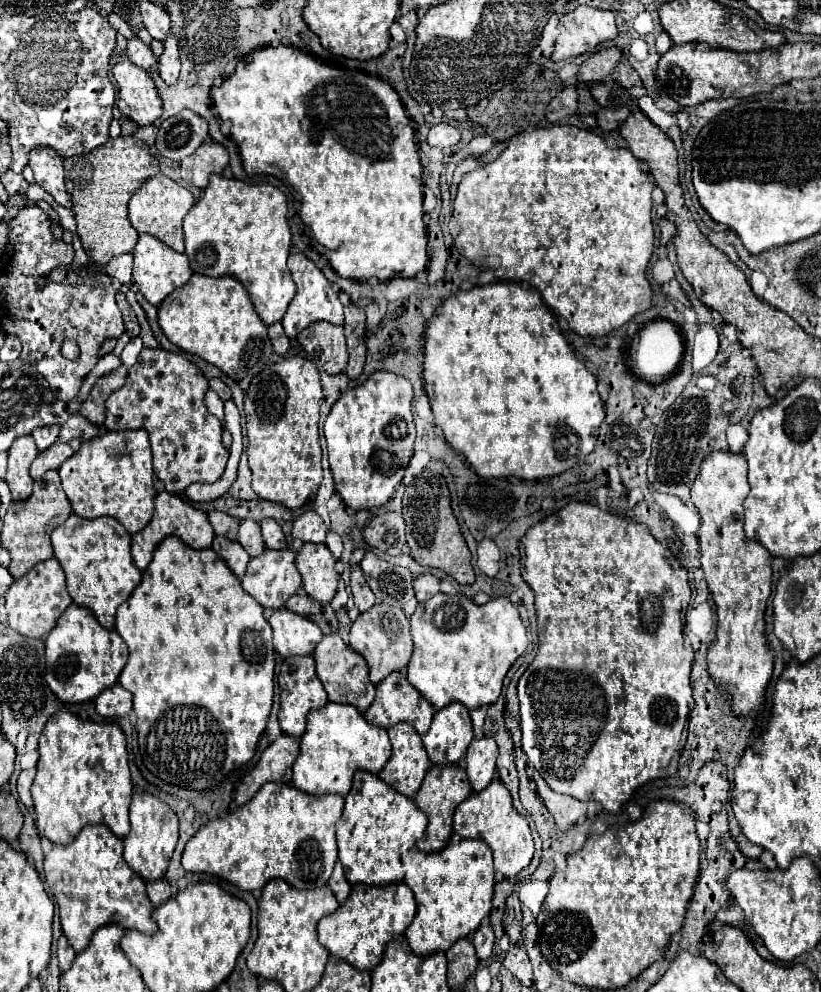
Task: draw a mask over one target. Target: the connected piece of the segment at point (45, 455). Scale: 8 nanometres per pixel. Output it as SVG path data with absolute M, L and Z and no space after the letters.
M54 443L50 449L46 449L46 451L42 451L36 459L34 459L34 463L32 463L32 467L30 467L30 477L36 481L36 479L40 479L46 471L50 471L50 469L58 469L68 457L72 457L76 453L76 449L74 449L74 443Z

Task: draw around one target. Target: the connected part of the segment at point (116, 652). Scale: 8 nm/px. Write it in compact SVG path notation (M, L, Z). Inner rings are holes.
M70 605L46 637L46 683L62 703L84 703L118 683L128 649L116 631L104 629L90 609Z

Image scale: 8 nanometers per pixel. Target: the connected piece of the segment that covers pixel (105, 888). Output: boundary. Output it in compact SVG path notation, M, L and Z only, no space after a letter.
M86 825L70 845L54 845L44 859L48 887L60 907L62 931L76 953L84 951L96 929L118 923L124 929L134 929L154 935L152 903L146 897L146 883L136 875L122 857L122 839L106 825Z

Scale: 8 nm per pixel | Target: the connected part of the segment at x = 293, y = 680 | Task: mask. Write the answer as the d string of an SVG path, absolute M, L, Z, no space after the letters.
M306 655L306 657L286 657L282 667L280 667L280 675L278 675L278 685L280 685L280 729L290 735L290 737L302 737L304 729L306 729L306 717L310 711L314 709L322 709L328 699L326 699L326 691L320 685L318 677L316 677L316 669L314 669L314 657Z

